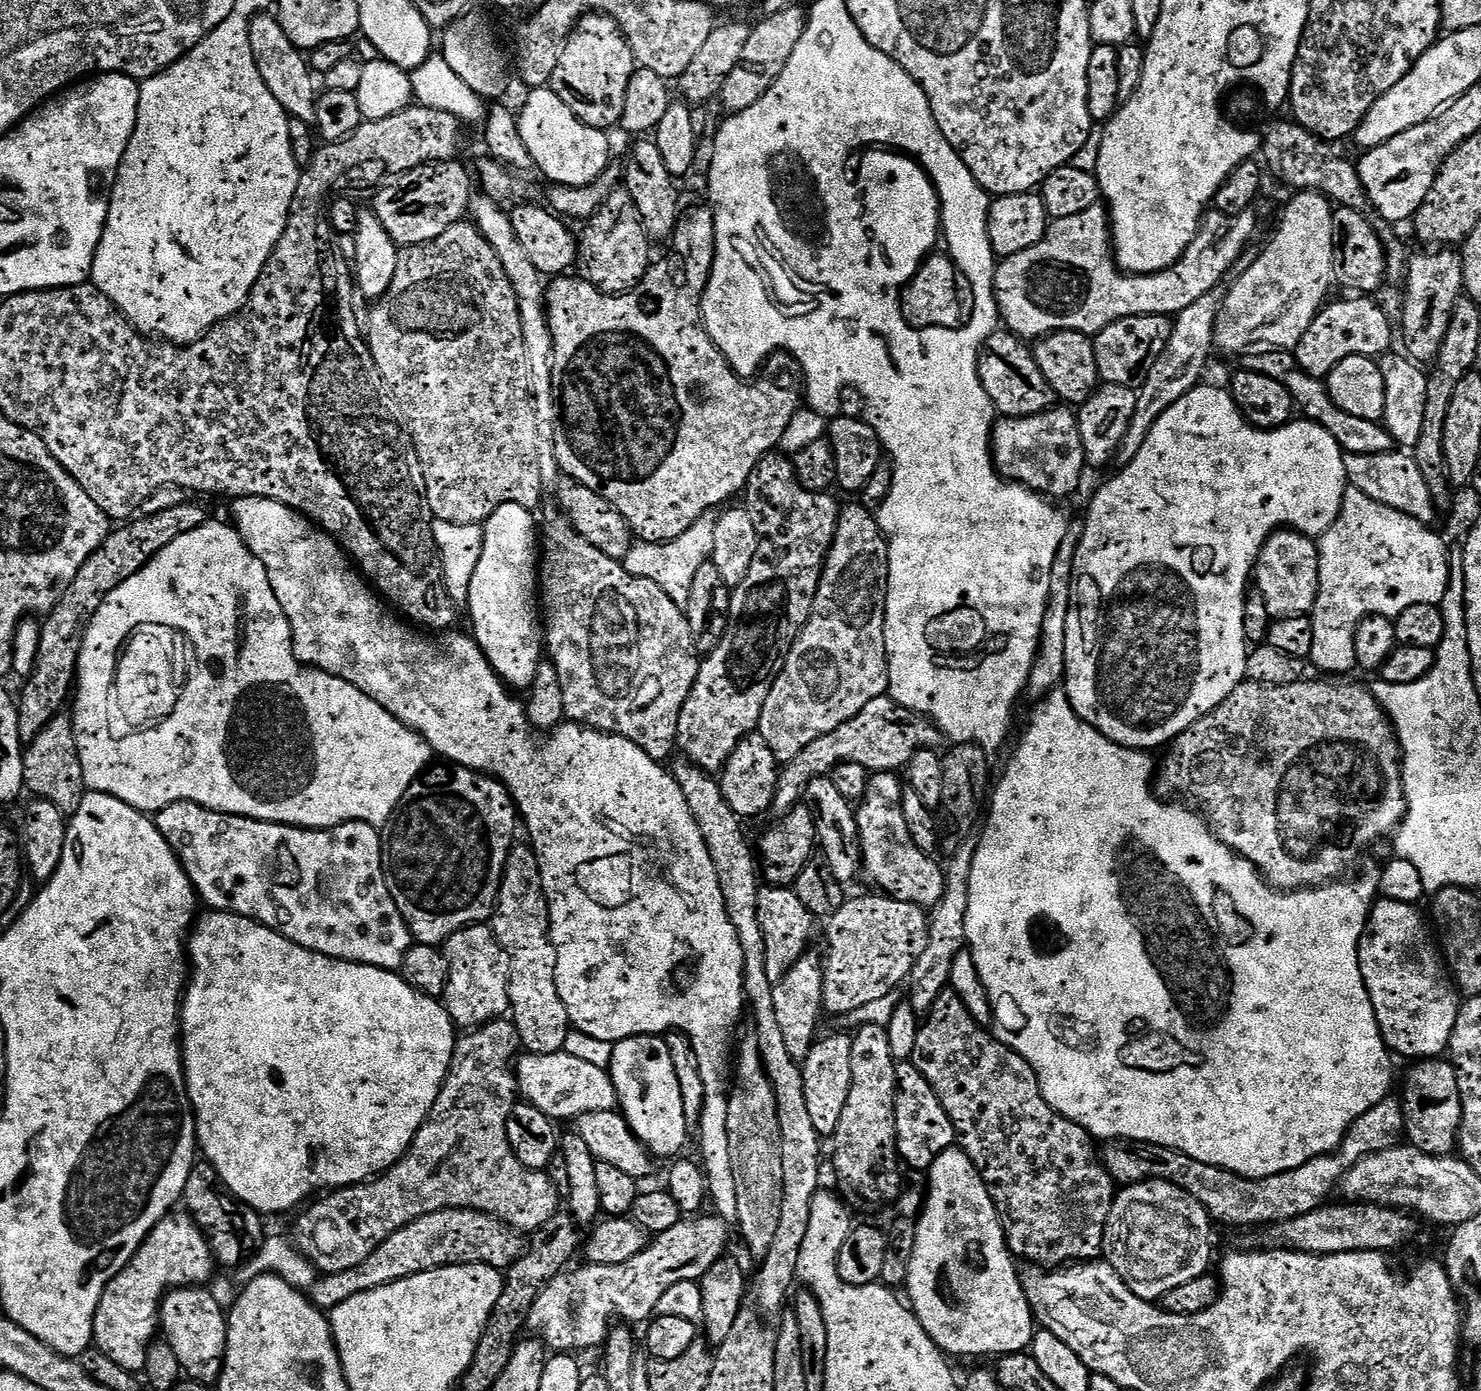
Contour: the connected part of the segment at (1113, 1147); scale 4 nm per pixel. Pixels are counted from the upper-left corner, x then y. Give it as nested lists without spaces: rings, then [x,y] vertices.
[[[1389,1098],[1378,1102],[1362,1118],[1358,1118],[1350,1126],[1350,1130],[1342,1138],[1342,1142],[1332,1152],[1327,1152],[1325,1156],[1314,1158],[1294,1170],[1286,1170],[1282,1174],[1274,1174],[1266,1178],[1246,1178],[1234,1174],[1230,1170],[1222,1170],[1218,1166],[1206,1166],[1206,1162],[1198,1162],[1190,1158],[1184,1152],[1175,1152],[1166,1146],[1158,1146],[1150,1142],[1138,1142],[1137,1140],[1110,1140],[1103,1145],[1102,1159],[1112,1179],[1121,1185],[1140,1184],[1144,1180],[1165,1180],[1182,1190],[1186,1190],[1212,1217],[1217,1225],[1229,1224],[1232,1228],[1252,1228],[1255,1224],[1268,1224],[1275,1226],[1298,1218],[1302,1214],[1310,1214],[1310,1210],[1323,1208],[1331,1192],[1335,1193],[1340,1187],[1341,1180],[1344,1179],[1351,1168],[1362,1158],[1370,1154],[1378,1154],[1382,1150],[1390,1150],[1401,1143],[1404,1136],[1404,1106],[1399,1099]]]

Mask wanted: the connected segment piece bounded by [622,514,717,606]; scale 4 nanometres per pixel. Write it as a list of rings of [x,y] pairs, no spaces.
[[[712,514],[698,518],[698,522],[694,522],[694,526],[690,526],[690,530],[686,530],[686,534],[673,540],[667,540],[664,544],[633,543],[630,554],[626,554],[626,558],[622,561],[624,568],[638,578],[646,578],[650,582],[662,586],[662,590],[666,590],[666,594],[670,594],[670,598],[675,604],[686,606],[690,602],[694,574],[698,574],[702,565],[709,563],[714,550],[716,521],[717,517]]]

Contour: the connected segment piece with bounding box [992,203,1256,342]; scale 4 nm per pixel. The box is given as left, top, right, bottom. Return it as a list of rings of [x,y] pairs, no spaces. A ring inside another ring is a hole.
[[[1103,203],[1082,210],[1071,218],[1058,218],[1048,225],[1048,233],[1030,250],[1005,256],[997,263],[992,285],[1000,320],[1009,332],[1028,342],[1035,342],[1052,332],[1074,330],[1095,334],[1110,322],[1131,316],[1175,317],[1198,298],[1225,283],[1224,275],[1249,251],[1248,243],[1256,236],[1255,211],[1227,216],[1212,210],[1200,222],[1196,240],[1188,252],[1165,272],[1150,276],[1133,275],[1132,300],[1091,300],[1086,293],[1092,283],[1108,280],[1110,264],[1110,213]]]

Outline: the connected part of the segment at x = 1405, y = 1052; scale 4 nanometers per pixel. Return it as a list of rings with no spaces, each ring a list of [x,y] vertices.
[[[1383,898],[1372,905],[1368,925],[1360,939],[1360,969],[1374,1014],[1378,1018],[1380,1033],[1389,1053],[1397,1057],[1409,1056],[1409,1061],[1419,1062],[1440,1058],[1449,1051],[1454,1028],[1458,1022],[1461,993],[1458,991],[1441,953],[1432,945],[1432,936],[1424,925],[1421,909],[1414,904],[1394,902]]]

